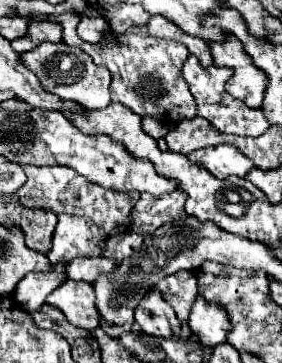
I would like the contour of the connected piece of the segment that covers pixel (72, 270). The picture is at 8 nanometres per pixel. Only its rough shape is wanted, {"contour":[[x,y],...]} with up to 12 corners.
{"contour":[[79,257],[67,263],[67,277],[93,283],[117,271],[115,259]]}

